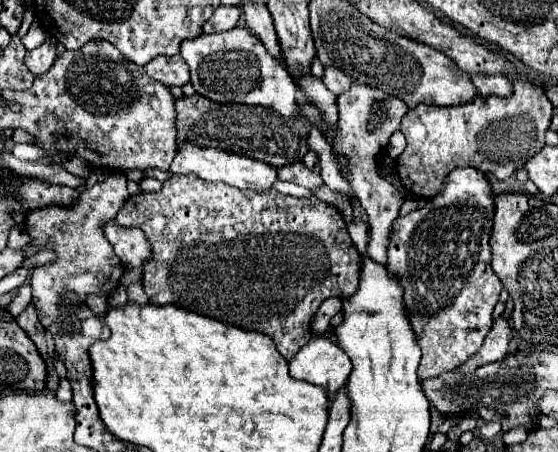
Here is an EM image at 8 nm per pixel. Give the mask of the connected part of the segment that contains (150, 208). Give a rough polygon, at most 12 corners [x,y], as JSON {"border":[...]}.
{"border":[[196,174],[126,200],[150,304],[290,360],[362,256],[318,198]]}

